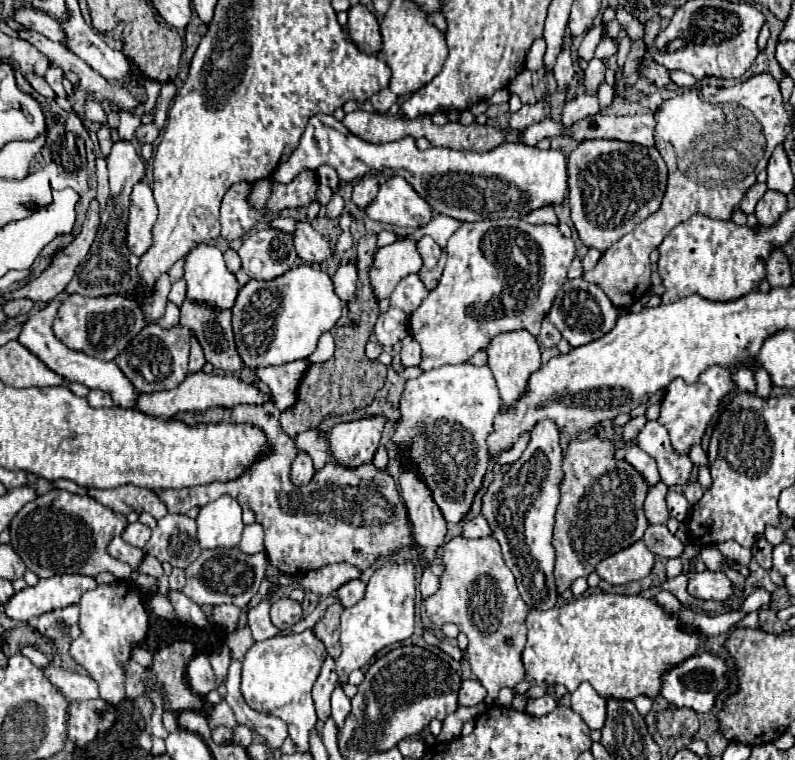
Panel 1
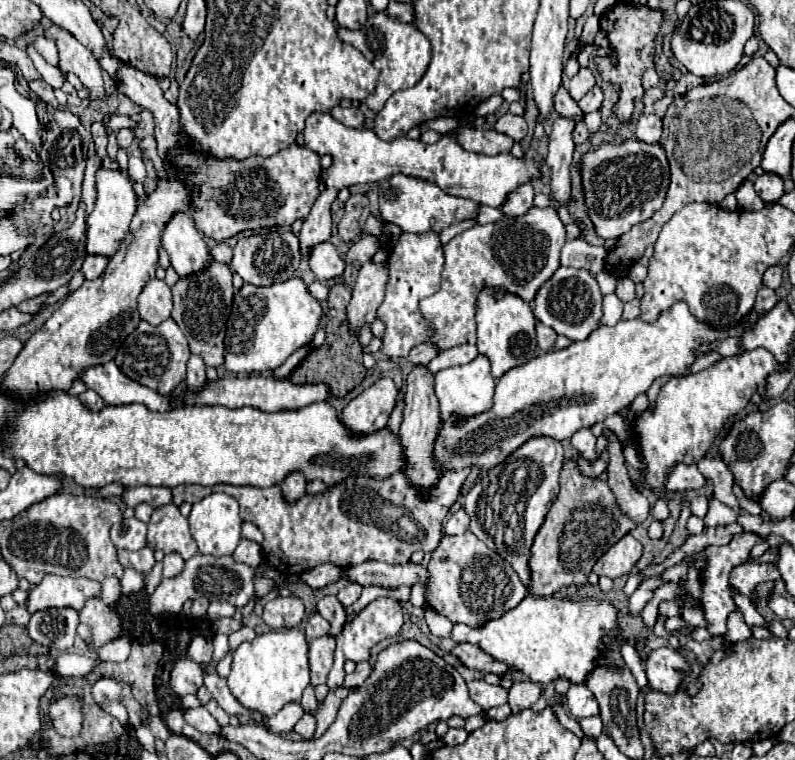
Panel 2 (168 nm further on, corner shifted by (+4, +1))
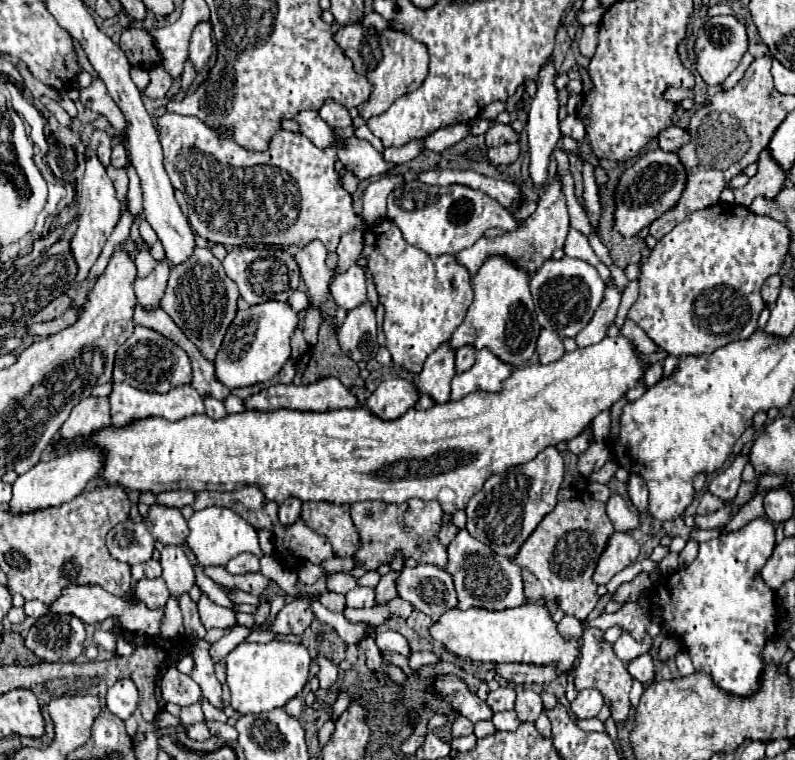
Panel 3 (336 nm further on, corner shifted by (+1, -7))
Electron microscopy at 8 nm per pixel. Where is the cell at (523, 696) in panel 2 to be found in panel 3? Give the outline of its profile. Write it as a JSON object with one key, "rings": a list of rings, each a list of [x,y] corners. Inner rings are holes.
{"rings":[[[520,690],[516,696],[514,710],[516,710],[520,722],[536,722],[536,718],[544,710],[540,694],[534,690]]]}

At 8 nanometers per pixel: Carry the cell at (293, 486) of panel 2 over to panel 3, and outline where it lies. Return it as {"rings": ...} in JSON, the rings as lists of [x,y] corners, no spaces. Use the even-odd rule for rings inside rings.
{"rings":[[[292,496],[284,504],[280,504],[278,516],[280,516],[282,524],[292,524],[292,522],[296,522],[300,518],[300,512],[302,512],[302,502]]]}

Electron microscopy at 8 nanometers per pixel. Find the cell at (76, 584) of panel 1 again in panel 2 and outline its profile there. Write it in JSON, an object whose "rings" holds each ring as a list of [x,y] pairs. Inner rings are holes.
{"rings":[[[49,574],[41,584],[31,588],[27,610],[33,614],[45,608],[75,608],[81,610],[85,600],[101,596],[101,582],[89,578],[63,578]]]}

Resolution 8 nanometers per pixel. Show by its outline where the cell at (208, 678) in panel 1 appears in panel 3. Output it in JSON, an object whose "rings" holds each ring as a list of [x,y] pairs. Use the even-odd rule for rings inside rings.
{"rings":[[[168,668],[168,672],[160,680],[160,690],[164,702],[178,706],[190,706],[202,698],[200,686],[190,676],[178,672],[178,668]]]}

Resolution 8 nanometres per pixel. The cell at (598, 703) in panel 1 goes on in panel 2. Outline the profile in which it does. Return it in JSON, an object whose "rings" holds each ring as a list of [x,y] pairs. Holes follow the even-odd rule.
{"rings":[[[571,684],[567,692],[567,708],[569,708],[569,714],[577,720],[599,714],[597,700],[585,684]]]}

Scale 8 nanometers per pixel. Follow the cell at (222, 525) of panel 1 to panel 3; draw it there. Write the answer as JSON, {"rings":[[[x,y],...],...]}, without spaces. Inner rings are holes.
{"rings":[[[218,506],[198,510],[188,520],[188,528],[190,528],[190,536],[186,542],[202,566],[226,566],[234,556],[238,556],[242,552],[262,556],[256,530],[250,524],[246,524],[244,518],[238,516],[234,510],[218,508]]]}

